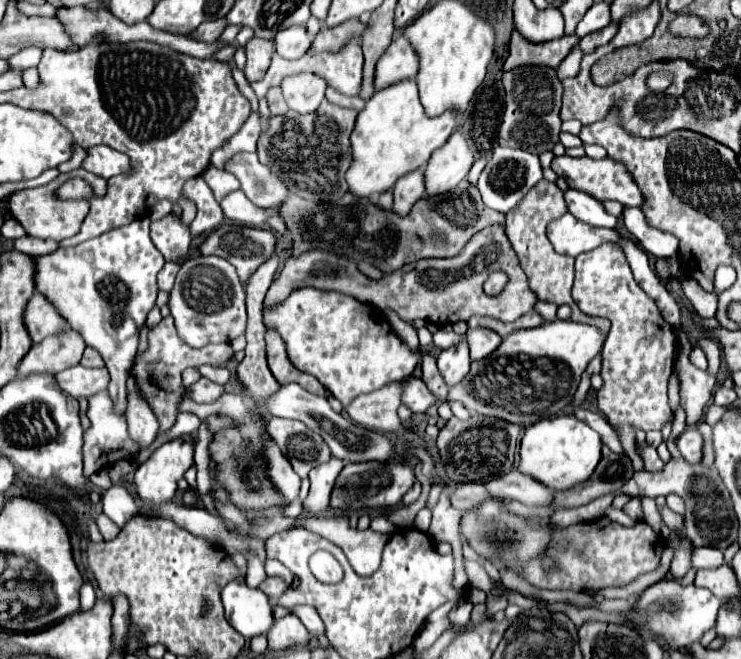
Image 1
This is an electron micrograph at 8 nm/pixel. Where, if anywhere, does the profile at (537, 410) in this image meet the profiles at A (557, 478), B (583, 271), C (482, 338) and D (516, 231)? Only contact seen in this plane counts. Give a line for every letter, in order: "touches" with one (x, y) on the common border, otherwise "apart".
A: touches (544, 418)
B: touches (603, 344)
C: touches (490, 354)
D: touches (589, 324)

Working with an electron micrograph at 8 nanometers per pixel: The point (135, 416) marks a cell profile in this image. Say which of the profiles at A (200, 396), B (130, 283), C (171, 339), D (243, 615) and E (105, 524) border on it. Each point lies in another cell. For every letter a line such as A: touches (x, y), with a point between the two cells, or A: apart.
A: apart
B: touches (126, 401)
C: touches (154, 413)
D: apart
E: apart

